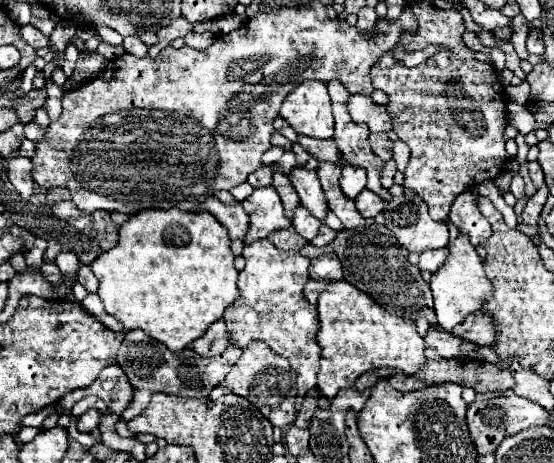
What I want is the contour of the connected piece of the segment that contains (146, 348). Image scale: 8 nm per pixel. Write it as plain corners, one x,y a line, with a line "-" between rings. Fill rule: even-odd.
139,330
127,332
123,344
119,346
117,364
123,368
123,372
127,374
129,382
133,386
133,400
123,410
121,420
135,418
149,404
149,398
157,392
167,392
167,394
175,394
175,396
187,396
187,398
209,396
209,392
215,388
215,384
219,384
225,378
225,374
229,372
229,368
235,364
235,360
241,354
243,354
241,348
227,346
227,350
223,354
213,356
213,358
201,358
201,356
185,356
183,358
181,354
175,354
175,352
163,348
163,344
159,344
157,340
151,340
151,336
143,334

